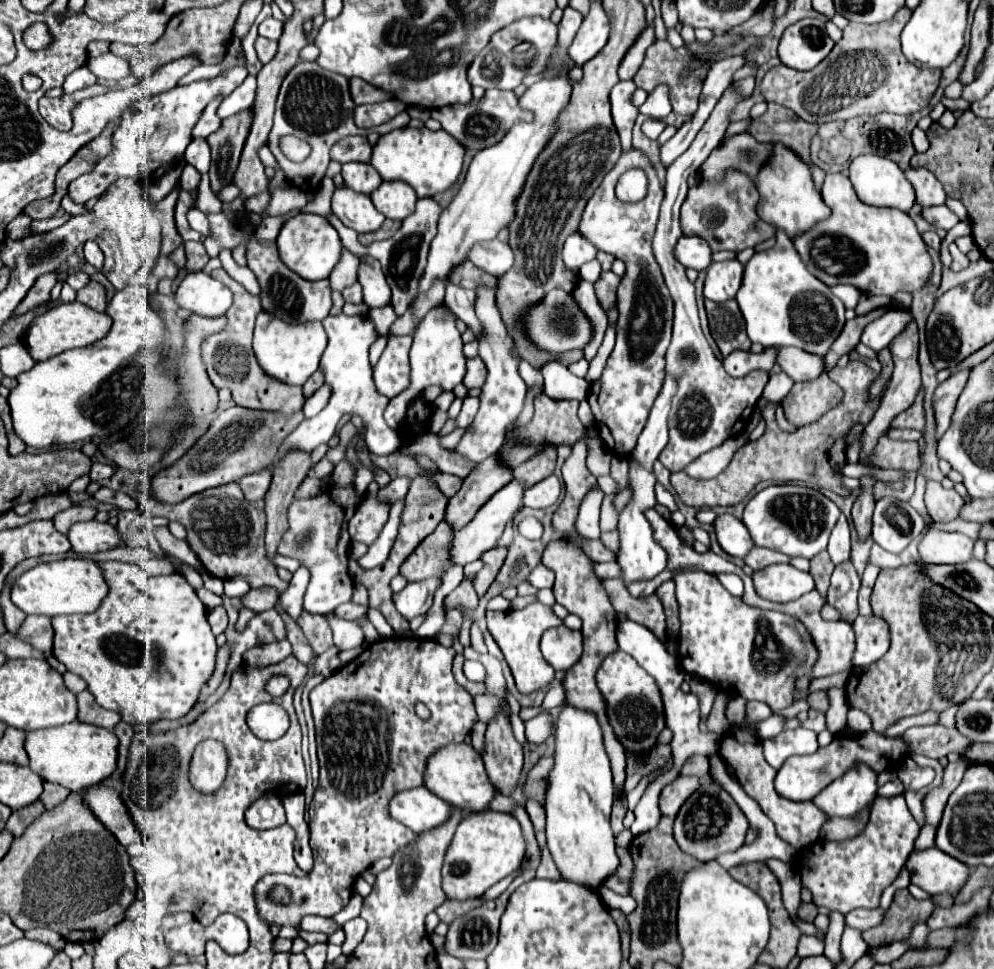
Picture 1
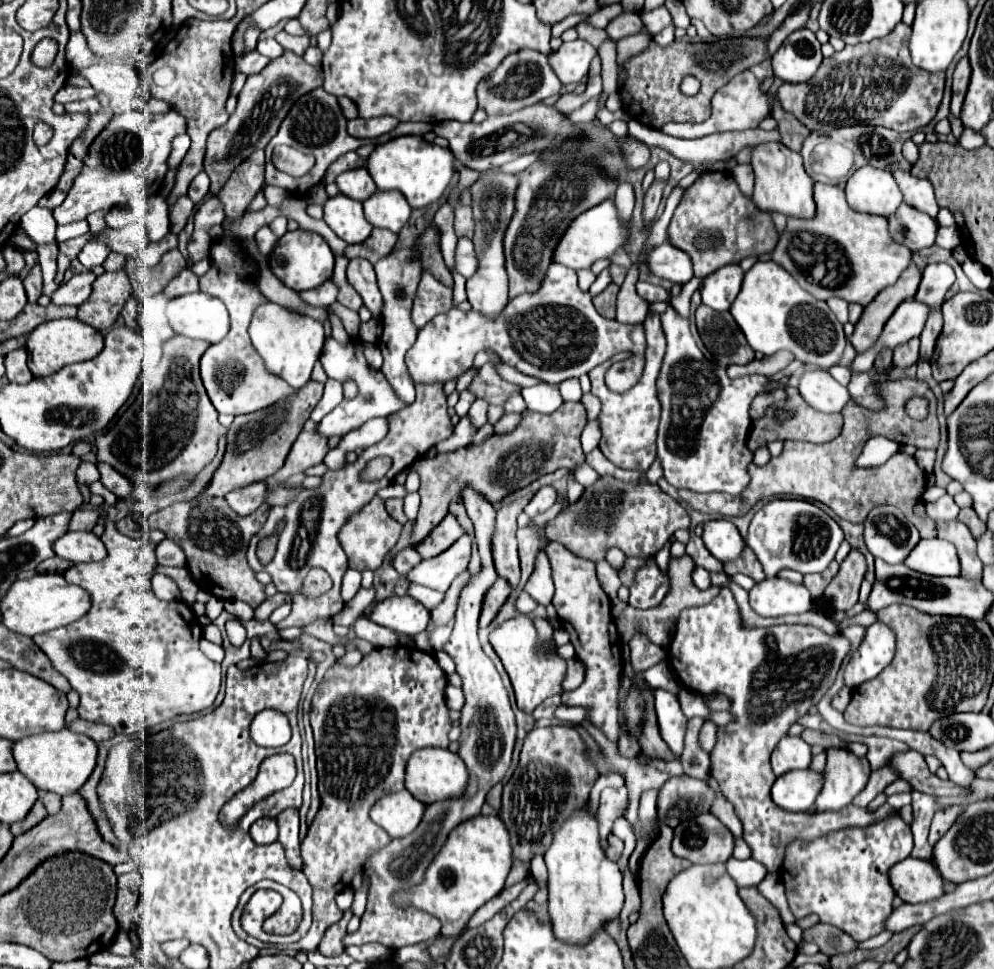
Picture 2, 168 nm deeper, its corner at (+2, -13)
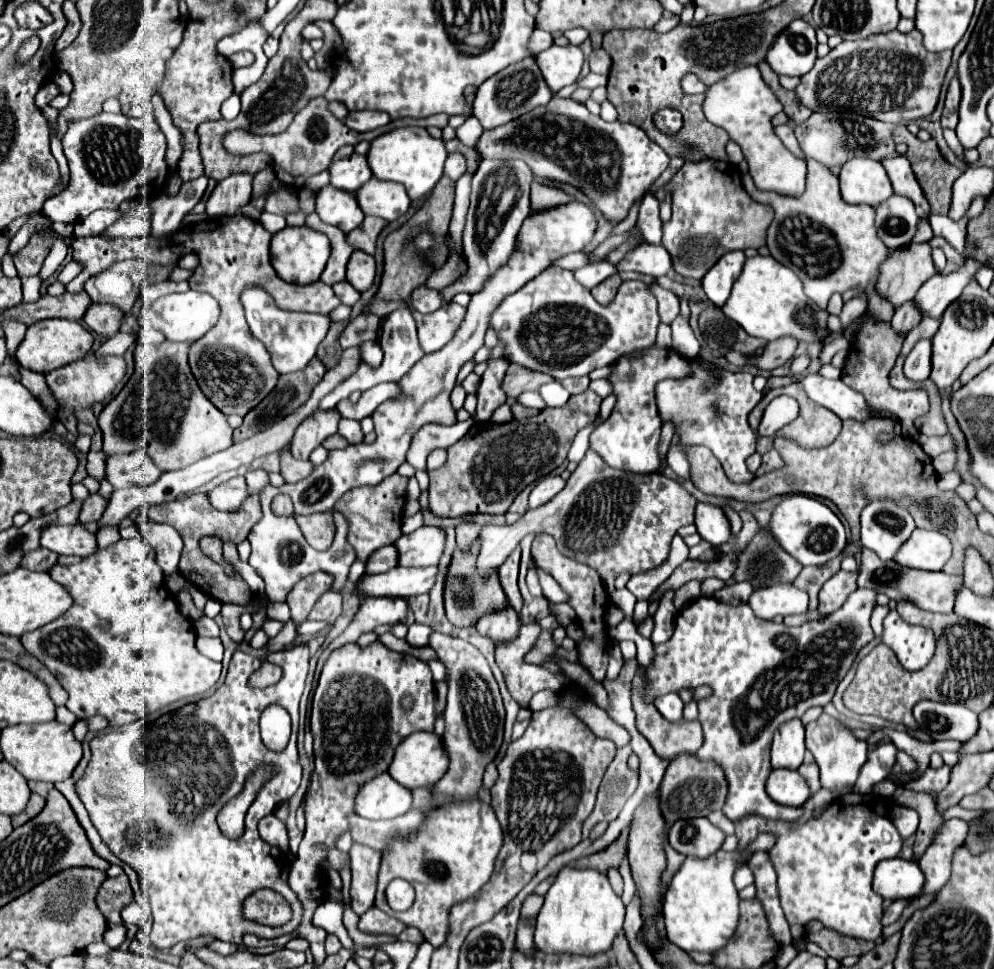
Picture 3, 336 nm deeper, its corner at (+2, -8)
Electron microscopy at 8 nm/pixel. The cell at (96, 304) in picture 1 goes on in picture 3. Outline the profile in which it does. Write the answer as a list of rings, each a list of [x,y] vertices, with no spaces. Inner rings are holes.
[[[91,304],[83,320],[95,334],[101,334],[103,338],[113,338],[119,332],[123,312],[109,304]]]

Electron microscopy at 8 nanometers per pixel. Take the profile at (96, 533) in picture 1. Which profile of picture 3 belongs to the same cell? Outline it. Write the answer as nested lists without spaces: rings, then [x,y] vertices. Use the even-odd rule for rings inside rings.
[[[73,524],[73,526],[47,526],[41,532],[41,540],[39,544],[47,550],[53,550],[57,554],[69,556],[69,554],[77,554],[77,556],[91,556],[97,552],[97,542],[95,542],[95,534],[91,534],[89,530],[85,530],[81,524]]]

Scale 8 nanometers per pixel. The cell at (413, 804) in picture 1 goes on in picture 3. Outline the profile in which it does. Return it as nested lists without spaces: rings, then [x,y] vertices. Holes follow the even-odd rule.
[[[387,772],[375,776],[359,788],[355,796],[355,814],[369,820],[389,820],[409,812],[411,792],[395,782]]]

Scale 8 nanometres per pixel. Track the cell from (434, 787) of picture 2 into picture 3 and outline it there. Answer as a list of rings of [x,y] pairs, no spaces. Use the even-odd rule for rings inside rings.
[[[413,732],[395,748],[395,758],[391,760],[391,768],[387,770],[391,778],[395,778],[401,786],[413,790],[417,786],[431,786],[441,780],[441,776],[447,770],[447,750],[443,746],[443,740],[435,732]]]

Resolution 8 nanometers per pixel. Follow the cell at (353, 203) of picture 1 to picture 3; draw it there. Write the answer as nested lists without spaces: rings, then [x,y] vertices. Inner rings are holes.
[[[327,184],[317,192],[317,214],[325,224],[341,228],[345,234],[351,232],[351,228],[357,228],[365,214],[361,212],[355,194],[337,190],[335,186]]]

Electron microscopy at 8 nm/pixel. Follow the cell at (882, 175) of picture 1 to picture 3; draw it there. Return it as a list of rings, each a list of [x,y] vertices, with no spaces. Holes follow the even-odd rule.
[[[851,158],[839,172],[841,198],[849,204],[877,206],[893,194],[885,168],[871,158]]]

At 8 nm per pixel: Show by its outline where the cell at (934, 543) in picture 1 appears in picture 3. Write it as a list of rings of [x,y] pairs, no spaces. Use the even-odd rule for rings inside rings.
[[[921,530],[909,536],[909,540],[895,554],[895,562],[917,570],[941,570],[951,558],[951,542],[947,536],[935,530]]]

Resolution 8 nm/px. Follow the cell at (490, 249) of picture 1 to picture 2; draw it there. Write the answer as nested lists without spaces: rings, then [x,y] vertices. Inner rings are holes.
[[[459,239],[457,243],[457,271],[469,279],[479,269],[479,257],[473,249],[473,243],[469,239]]]

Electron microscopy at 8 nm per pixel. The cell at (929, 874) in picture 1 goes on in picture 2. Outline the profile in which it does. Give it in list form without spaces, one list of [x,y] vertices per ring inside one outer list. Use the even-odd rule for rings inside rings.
[[[903,859],[889,871],[889,881],[905,903],[923,903],[945,895],[945,881],[929,859]]]

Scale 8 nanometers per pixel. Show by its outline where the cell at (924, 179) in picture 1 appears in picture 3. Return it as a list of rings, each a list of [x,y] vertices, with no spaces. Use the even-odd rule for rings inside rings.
[[[895,156],[895,158],[883,160],[881,164],[887,170],[893,192],[907,196],[915,204],[915,210],[917,210],[919,218],[927,218],[929,216],[929,202],[925,200],[925,194],[919,188],[917,178],[913,176],[909,160],[905,156]]]

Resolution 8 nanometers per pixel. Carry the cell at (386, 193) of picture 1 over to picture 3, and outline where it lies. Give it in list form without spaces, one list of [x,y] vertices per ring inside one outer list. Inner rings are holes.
[[[371,178],[359,192],[355,192],[359,208],[367,216],[379,216],[387,222],[397,220],[403,216],[411,204],[403,184],[395,182],[381,182],[377,178]]]

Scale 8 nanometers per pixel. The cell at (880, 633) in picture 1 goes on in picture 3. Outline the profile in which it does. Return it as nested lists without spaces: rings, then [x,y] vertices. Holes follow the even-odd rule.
[[[897,610],[889,612],[883,626],[881,642],[897,654],[903,668],[919,670],[929,664],[929,658],[935,654],[935,634],[929,628],[905,624]]]

